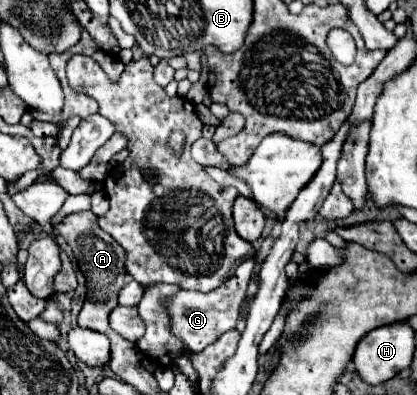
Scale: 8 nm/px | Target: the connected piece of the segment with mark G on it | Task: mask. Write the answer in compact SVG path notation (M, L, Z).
M248 257L248 259L242 261L242 265L238 265L236 273L232 277L228 277L214 291L208 291L208 293L180 291L178 295L174 295L174 299L170 301L172 329L174 329L174 333L178 333L182 337L182 341L186 341L186 345L192 351L202 351L206 345L214 343L226 331L236 329L238 309L240 309L240 305L242 305L242 301L246 297L246 289L248 289L250 275L252 275L254 267L256 267L256 259Z

